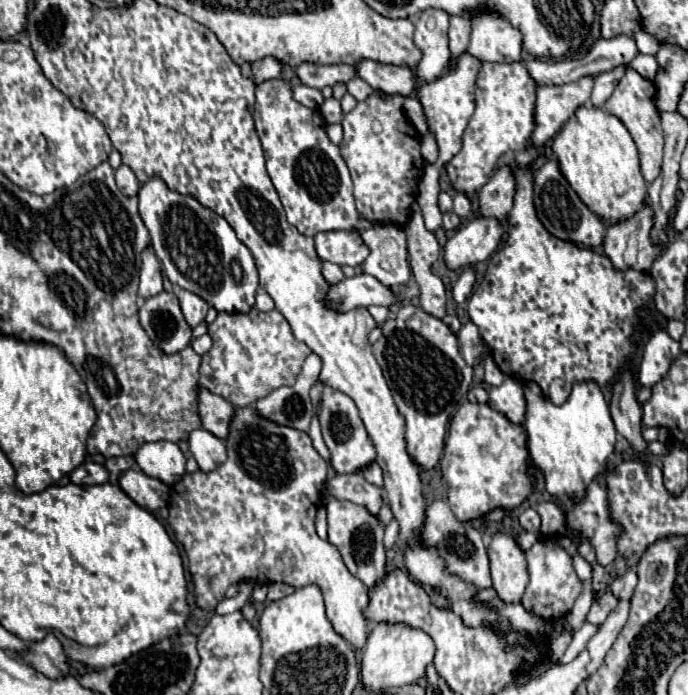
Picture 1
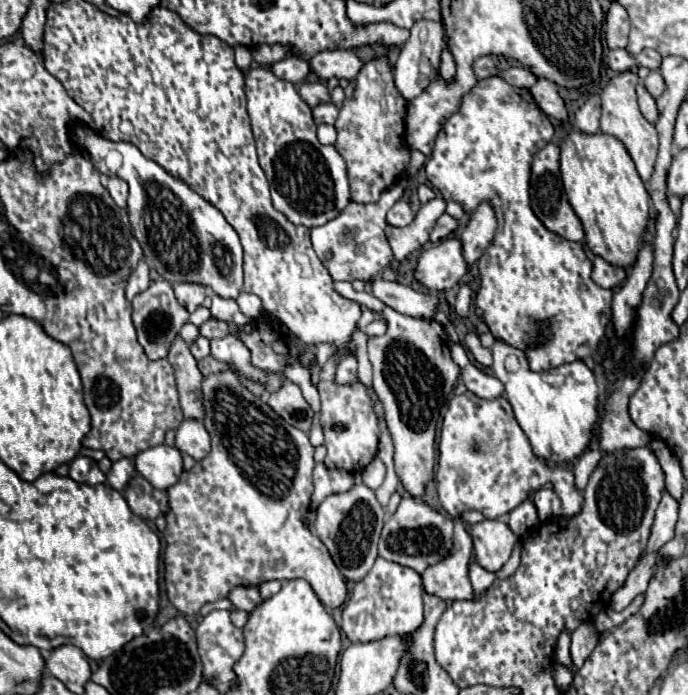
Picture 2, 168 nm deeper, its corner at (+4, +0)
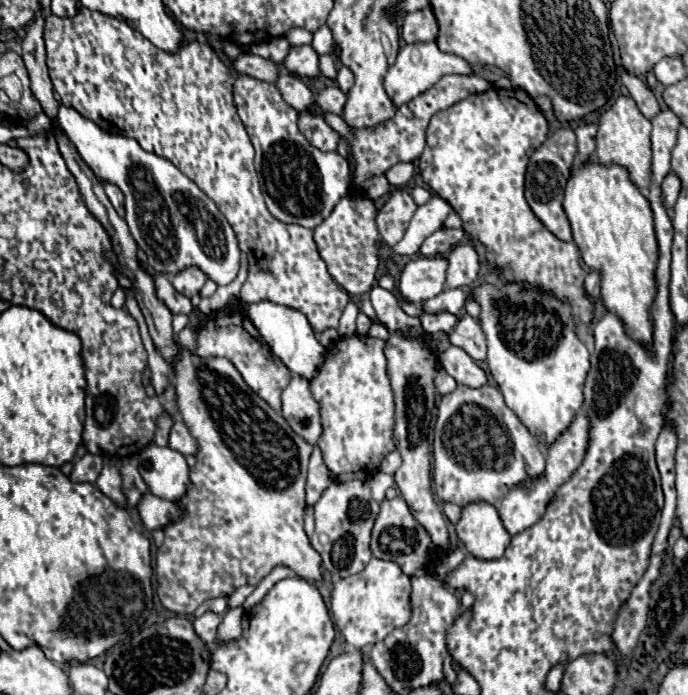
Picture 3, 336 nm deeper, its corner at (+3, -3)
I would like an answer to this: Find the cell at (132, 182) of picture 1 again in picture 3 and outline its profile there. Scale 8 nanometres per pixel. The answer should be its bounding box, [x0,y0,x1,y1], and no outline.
[104,183,124,217]

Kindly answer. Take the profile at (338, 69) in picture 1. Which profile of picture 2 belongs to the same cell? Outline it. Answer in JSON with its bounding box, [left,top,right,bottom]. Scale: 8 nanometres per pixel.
[271,56,313,84]

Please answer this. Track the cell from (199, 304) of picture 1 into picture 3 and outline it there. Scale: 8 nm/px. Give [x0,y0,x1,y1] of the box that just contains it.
[172,267,206,297]

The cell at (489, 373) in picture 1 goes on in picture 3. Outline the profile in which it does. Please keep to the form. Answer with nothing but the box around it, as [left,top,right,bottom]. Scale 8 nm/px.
[450,315,486,361]

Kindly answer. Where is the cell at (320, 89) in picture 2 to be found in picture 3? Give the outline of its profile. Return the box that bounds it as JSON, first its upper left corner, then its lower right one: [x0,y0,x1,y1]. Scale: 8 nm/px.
[316,87,346,115]

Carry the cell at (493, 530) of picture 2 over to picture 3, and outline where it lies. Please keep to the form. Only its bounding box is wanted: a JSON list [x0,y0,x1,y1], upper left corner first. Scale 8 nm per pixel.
[456,501,510,559]

